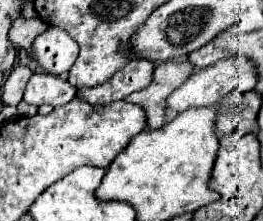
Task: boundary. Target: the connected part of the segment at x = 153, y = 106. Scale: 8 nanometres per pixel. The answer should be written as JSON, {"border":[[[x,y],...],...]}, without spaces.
{"border":[[[185,60],[181,64],[177,64],[177,62],[161,62],[155,68],[153,82],[143,90],[133,92],[127,98],[127,102],[139,104],[139,106],[143,106],[147,110],[151,130],[161,128],[165,124],[165,120],[167,120],[167,110],[165,110],[167,96],[177,86],[181,86],[191,74],[193,74],[193,64],[189,60]]]}

